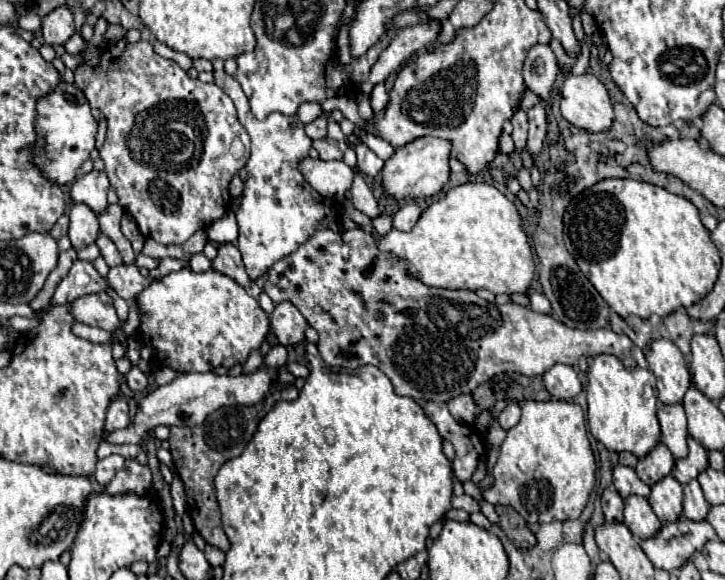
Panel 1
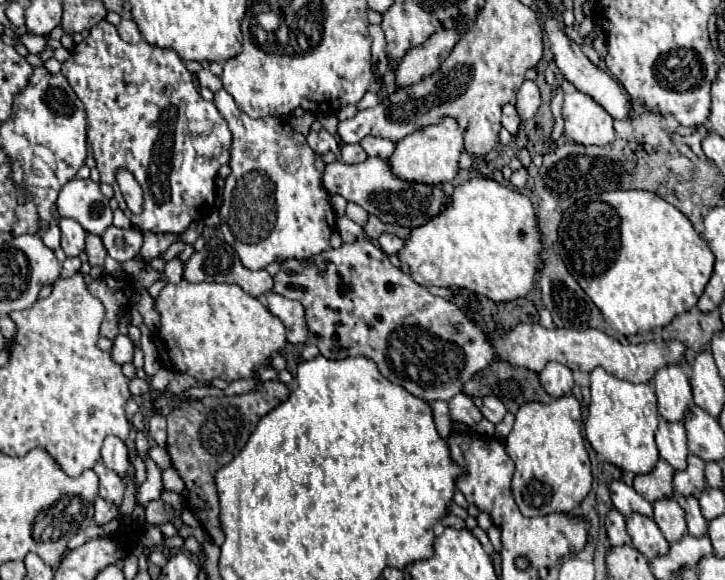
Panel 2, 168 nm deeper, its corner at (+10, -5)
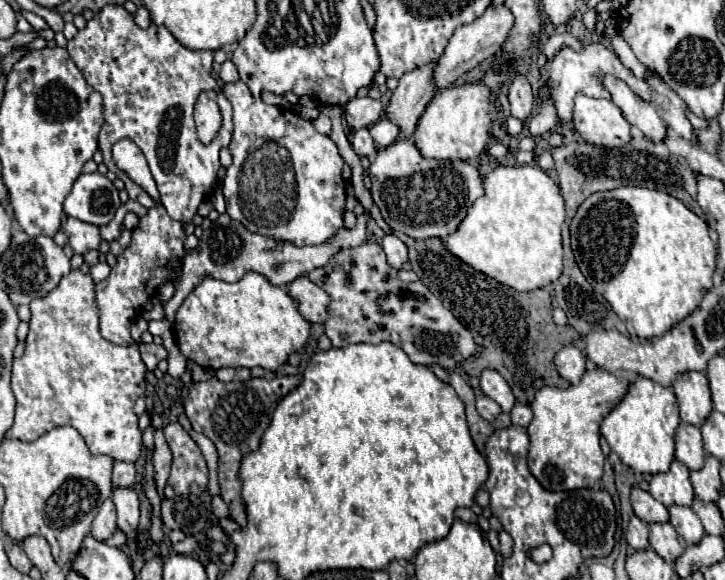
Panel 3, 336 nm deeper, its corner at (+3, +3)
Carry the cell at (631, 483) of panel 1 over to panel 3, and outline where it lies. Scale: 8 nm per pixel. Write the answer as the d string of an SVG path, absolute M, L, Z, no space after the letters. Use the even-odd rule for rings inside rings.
M635 488L631 492L631 504L633 504L633 510L635 510L637 518L647 522L647 524L669 520L667 508L661 502L657 502L649 492L643 492L641 488Z

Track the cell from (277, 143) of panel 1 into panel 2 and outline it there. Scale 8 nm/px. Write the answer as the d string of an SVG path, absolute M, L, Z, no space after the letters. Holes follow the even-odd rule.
M224 88L214 92L214 104L226 118L234 136L230 152L232 174L226 178L224 204L220 208L220 230L224 240L240 256L244 268L262 270L272 262L282 262L286 258L302 260L328 250L330 234L336 226L336 214L330 206L330 194L320 184L320 172L324 164L320 156L306 144L306 138L294 132L282 118L250 118L248 114L240 112Z

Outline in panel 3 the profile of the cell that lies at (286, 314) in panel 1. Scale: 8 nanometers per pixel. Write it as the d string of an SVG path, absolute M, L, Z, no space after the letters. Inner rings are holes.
M301 276L299 280L291 282L289 292L291 296L295 296L295 300L299 300L299 310L307 320L311 320L313 324L327 320L327 306L331 298L323 288L319 288L307 276Z

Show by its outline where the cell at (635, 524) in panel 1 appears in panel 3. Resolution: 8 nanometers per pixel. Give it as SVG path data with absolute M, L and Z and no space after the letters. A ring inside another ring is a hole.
M665 522L665 524L651 524L651 548L665 558L669 564L675 562L687 548L687 542L675 532L675 528Z

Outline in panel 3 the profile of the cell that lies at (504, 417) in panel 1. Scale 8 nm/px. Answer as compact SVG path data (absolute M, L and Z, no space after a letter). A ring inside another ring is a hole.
M485 368L479 376L479 386L489 398L493 398L503 408L503 412L511 412L511 408L515 404L515 396L513 396L509 384L503 380L503 376L497 370Z

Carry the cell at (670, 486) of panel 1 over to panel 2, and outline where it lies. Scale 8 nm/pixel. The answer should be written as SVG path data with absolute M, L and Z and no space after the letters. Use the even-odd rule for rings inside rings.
M668 496L656 500L652 508L654 508L654 522L662 530L664 538L668 542L680 540L680 536L684 536L686 532L686 520L684 520L684 510L678 506L678 502L672 496Z

